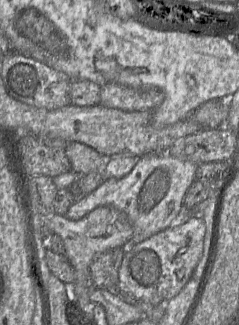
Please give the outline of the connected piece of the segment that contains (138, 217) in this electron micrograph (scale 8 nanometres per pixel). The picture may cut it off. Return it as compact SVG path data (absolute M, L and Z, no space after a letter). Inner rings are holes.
M166 153L143 155L129 174L120 178L105 179L94 191L72 203L65 217L78 220L97 207L113 206L128 214L134 231L130 243L138 243L173 227L175 218L184 206L185 194L196 179L198 165Z

